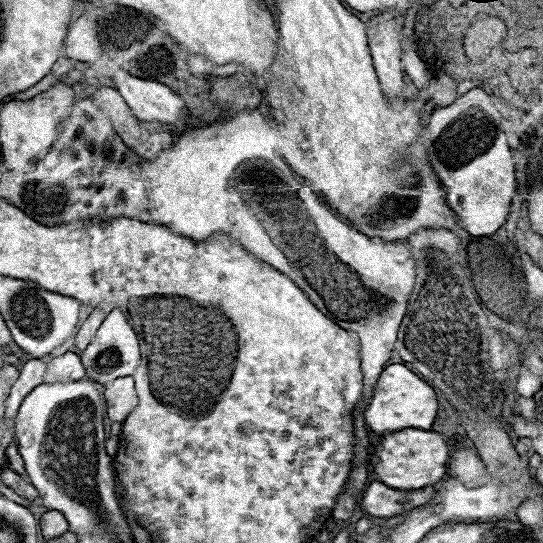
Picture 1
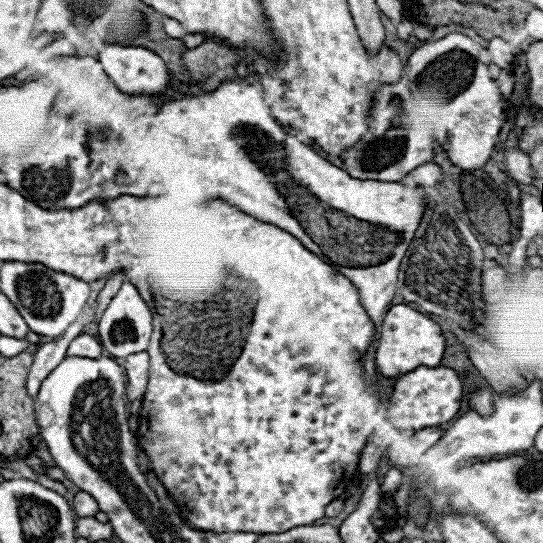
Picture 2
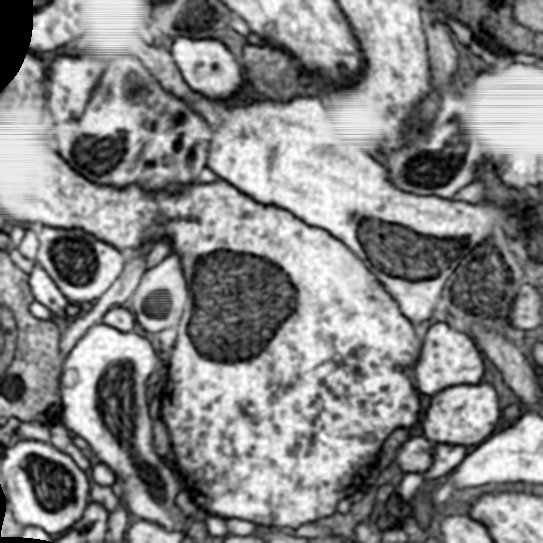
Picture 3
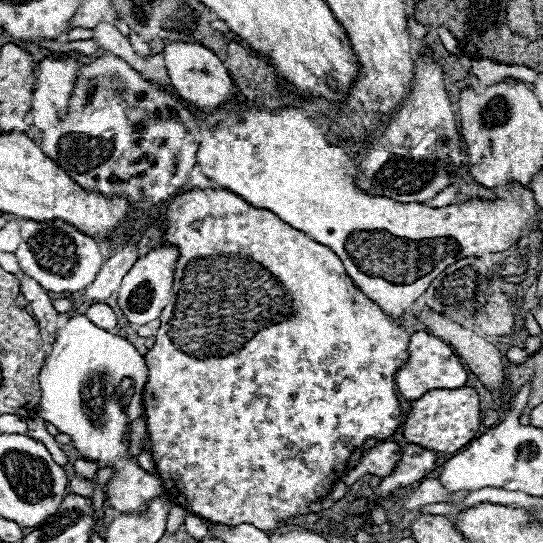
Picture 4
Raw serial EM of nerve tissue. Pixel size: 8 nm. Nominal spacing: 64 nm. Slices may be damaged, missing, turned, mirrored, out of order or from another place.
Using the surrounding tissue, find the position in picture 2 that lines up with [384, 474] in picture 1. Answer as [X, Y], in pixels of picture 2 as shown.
[395, 418]

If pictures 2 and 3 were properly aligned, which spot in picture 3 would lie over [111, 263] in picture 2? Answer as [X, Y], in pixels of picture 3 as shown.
[149, 240]

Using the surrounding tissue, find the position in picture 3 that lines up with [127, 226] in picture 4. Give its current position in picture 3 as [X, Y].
[145, 227]

